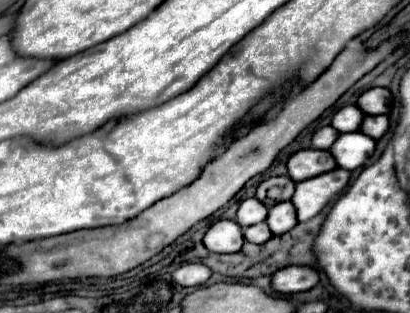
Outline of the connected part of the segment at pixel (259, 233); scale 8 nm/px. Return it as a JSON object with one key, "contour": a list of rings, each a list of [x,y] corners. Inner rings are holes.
{"contour":[[[257,223],[257,225],[249,225],[243,229],[243,235],[249,243],[265,243],[271,239],[271,231],[267,227],[267,223]]]}

